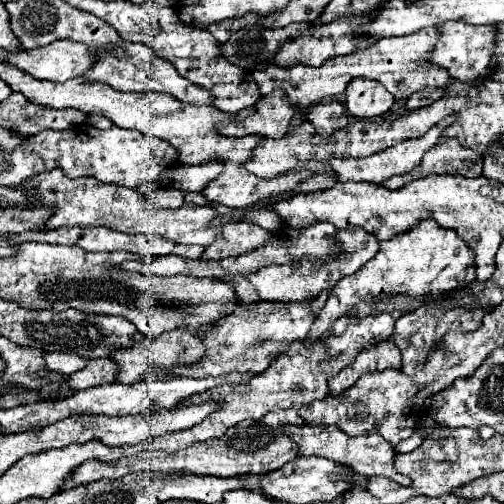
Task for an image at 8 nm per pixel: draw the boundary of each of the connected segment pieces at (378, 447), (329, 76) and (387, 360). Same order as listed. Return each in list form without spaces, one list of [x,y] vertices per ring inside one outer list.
[[[286,425],[284,427],[284,433],[298,445],[298,457],[306,457],[306,455],[320,455],[320,457],[326,457],[330,461],[336,461],[338,465],[348,465],[350,469],[354,469],[356,473],[362,473],[362,475],[384,475],[392,481],[398,481],[400,485],[402,483],[408,483],[408,479],[404,475],[400,475],[396,469],[394,469],[394,449],[392,445],[378,433],[372,433],[372,435],[358,435],[358,437],[348,437],[340,427],[336,429],[336,425],[328,425],[328,427],[312,427],[312,425],[302,425],[302,427],[296,427],[296,425]]]
[[[422,29],[418,33],[406,35],[406,37],[388,37],[378,41],[378,45],[370,45],[370,49],[356,49],[354,53],[346,57],[332,57],[322,65],[320,69],[310,69],[308,65],[294,65],[294,67],[274,67],[268,65],[264,71],[254,71],[254,79],[258,81],[260,95],[268,95],[274,89],[286,91],[290,101],[298,107],[314,105],[328,97],[338,97],[344,93],[346,85],[356,77],[376,79],[380,81],[396,99],[408,99],[412,93],[424,89],[424,87],[448,87],[452,83],[452,77],[446,69],[434,67],[430,63],[430,53],[434,47],[434,41],[438,39],[438,29]]]
[[[392,339],[382,341],[382,345],[374,345],[370,349],[364,349],[352,361],[352,365],[348,365],[344,369],[344,373],[330,379],[330,395],[346,391],[350,385],[354,385],[366,373],[400,369],[400,367],[402,367],[402,355],[400,355],[400,349],[396,347],[396,343]]]

